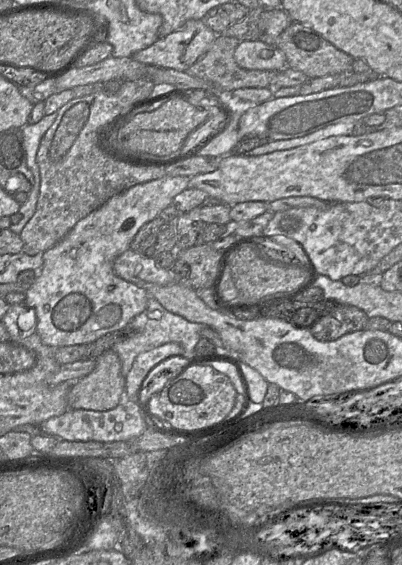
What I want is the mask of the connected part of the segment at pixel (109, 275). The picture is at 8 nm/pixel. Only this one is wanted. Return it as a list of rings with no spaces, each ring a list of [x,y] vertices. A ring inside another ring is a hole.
[[[165,175],[112,196],[79,220],[61,241],[43,253],[41,275],[25,292],[25,304],[36,311],[36,334],[44,344],[52,348],[91,344],[106,334],[124,329],[147,309],[147,291],[118,277],[113,270],[114,261],[130,249],[133,238],[145,223],[157,218],[163,209],[172,204],[177,194],[188,188],[190,178]]]

